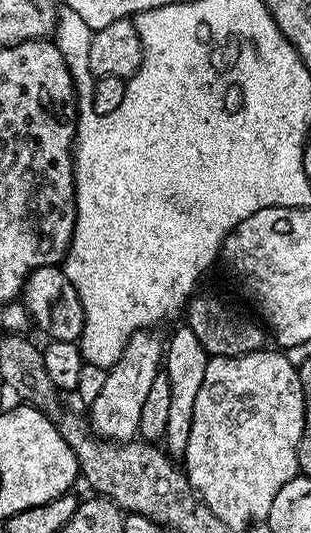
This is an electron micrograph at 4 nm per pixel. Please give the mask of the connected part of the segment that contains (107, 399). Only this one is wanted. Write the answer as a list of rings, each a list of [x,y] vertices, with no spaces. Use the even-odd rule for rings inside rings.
[[[152,329],[133,333],[130,341],[126,341],[122,357],[118,357],[116,364],[105,374],[108,376],[101,381],[87,415],[91,430],[101,440],[132,441],[137,438],[138,417],[142,417],[142,405],[150,393],[150,385],[154,385],[154,377],[161,374],[162,356],[166,350],[156,333]]]

